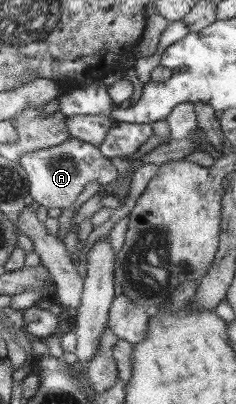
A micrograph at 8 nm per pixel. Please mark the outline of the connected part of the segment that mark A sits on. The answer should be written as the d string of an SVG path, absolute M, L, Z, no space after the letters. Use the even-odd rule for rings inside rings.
M75 138L66 139L64 143L47 149L22 153L18 164L27 176L28 195L35 203L47 208L47 210L57 208L63 211L71 208L77 195L90 181L96 181L99 189L102 189L107 183L111 183L116 179L115 177L118 177L118 173L113 171L112 162L100 152L98 146ZM105 169L111 169L113 173L103 173Z

